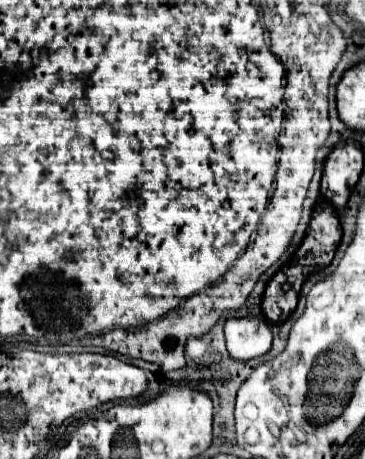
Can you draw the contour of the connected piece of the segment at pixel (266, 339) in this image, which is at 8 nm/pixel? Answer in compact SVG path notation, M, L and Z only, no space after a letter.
M264 316L230 318L224 324L224 332L228 352L236 360L258 358L272 346L272 330Z

